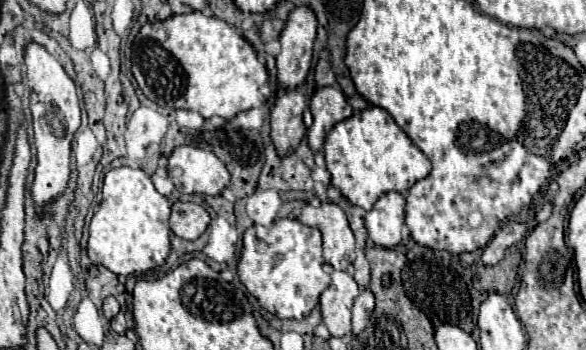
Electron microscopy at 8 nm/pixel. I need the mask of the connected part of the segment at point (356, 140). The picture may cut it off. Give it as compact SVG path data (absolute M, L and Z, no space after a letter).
M379 106L355 112L353 118L337 124L325 138L325 166L331 174L331 186L337 188L353 206L371 210L385 192L409 190L417 180L431 172L429 158L395 124L391 114Z

